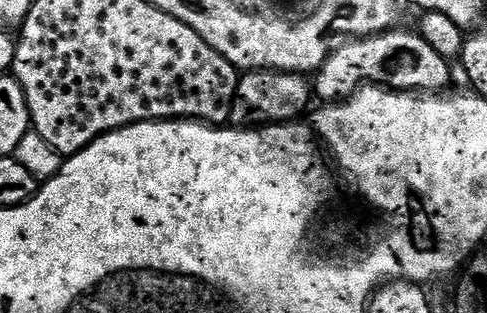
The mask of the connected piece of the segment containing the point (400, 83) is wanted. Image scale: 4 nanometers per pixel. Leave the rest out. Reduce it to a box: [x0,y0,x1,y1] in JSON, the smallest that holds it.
[313,29,451,101]

